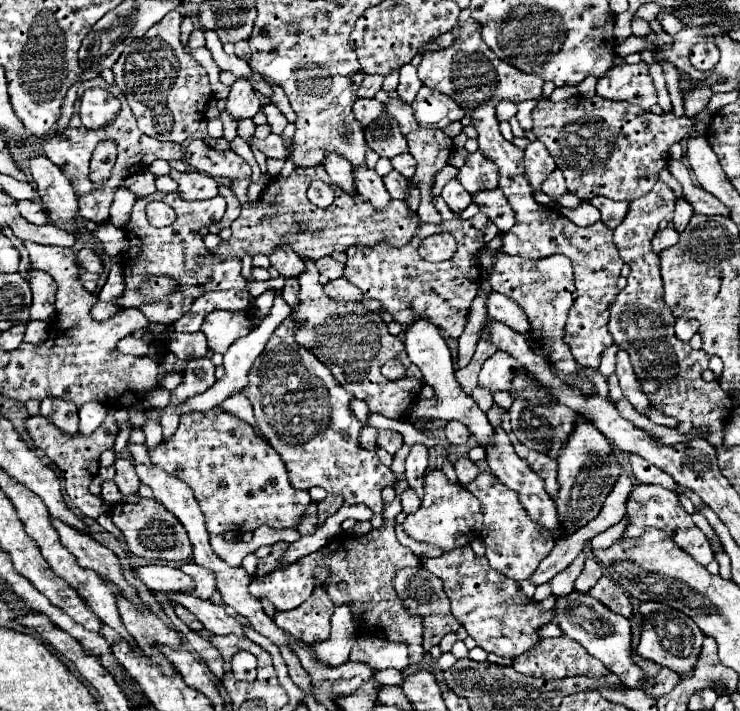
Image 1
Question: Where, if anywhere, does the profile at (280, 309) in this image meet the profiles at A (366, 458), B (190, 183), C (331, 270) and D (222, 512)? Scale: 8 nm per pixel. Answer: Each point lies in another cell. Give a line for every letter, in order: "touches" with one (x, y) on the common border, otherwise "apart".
A: touches (262, 352)
B: apart
C: apart
D: touches (201, 409)

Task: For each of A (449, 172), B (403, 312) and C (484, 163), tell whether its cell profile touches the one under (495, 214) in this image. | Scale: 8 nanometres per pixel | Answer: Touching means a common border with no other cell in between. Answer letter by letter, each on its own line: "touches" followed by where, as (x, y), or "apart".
A: apart
B: touches (490, 219)
C: touches (484, 189)

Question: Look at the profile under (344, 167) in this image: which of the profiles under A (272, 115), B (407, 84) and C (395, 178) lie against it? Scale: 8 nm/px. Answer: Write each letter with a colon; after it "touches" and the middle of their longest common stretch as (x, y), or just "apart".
A: apart
B: apart
C: apart

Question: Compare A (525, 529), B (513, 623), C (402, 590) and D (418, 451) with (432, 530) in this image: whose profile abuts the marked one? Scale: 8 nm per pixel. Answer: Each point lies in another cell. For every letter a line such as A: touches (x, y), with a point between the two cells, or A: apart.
A: touches (480, 506)
B: touches (458, 547)
C: apart
D: touches (423, 485)

